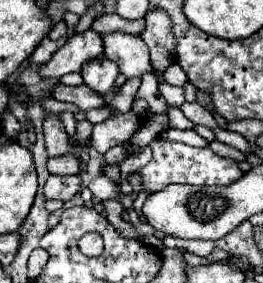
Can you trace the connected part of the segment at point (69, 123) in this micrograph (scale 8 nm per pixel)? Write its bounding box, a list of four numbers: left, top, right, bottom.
[59,111,77,143]

